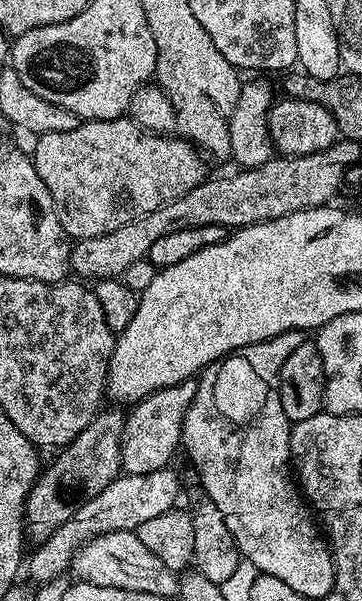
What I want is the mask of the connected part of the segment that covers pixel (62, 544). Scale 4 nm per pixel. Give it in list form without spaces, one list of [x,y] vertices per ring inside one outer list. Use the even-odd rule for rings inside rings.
[[[168,467],[149,471],[145,475],[123,473],[115,477],[101,495],[92,497],[69,519],[69,523],[61,523],[57,531],[49,539],[40,542],[35,550],[30,550],[25,561],[25,573],[28,573],[35,583],[55,581],[64,576],[72,568],[75,554],[86,541],[93,540],[101,533],[109,531],[137,531],[141,523],[153,519],[157,515],[165,515],[165,511],[176,508],[179,497],[179,477],[174,468]],[[67,569],[67,570],[66,570]]]

